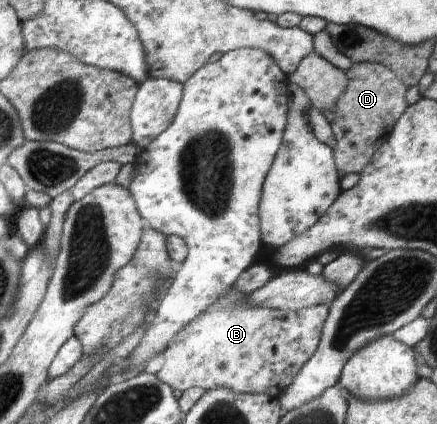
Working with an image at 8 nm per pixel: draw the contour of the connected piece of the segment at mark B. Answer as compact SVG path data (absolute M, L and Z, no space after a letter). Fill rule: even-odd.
M233 287L227 296L219 298L213 306L178 331L170 345L162 351L163 366L155 375L183 392L195 386L205 391L224 387L238 394L267 394L279 399L318 349L330 306L329 303L321 303L297 311L254 308L246 303L246 295L235 292Z

